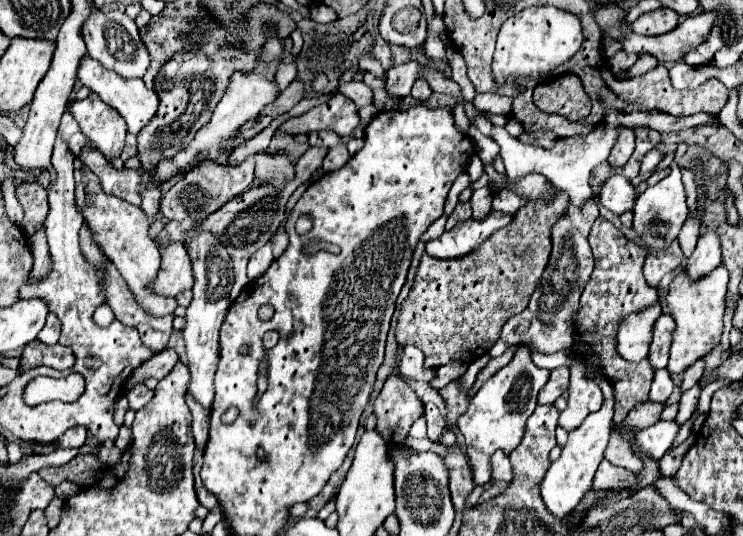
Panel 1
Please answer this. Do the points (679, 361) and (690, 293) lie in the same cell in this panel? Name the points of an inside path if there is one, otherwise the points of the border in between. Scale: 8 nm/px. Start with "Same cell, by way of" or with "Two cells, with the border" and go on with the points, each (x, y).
Same cell, by way of (685, 327)

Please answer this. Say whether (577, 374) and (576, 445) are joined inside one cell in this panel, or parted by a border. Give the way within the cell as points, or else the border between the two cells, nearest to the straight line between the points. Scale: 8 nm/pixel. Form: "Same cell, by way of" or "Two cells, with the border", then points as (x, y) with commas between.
Two cells, with the border (568, 433), (579, 428), (589, 414), (600, 410), (604, 402), (603, 393), (599, 386), (597, 386), (597, 383), (586, 377), (588, 369)

